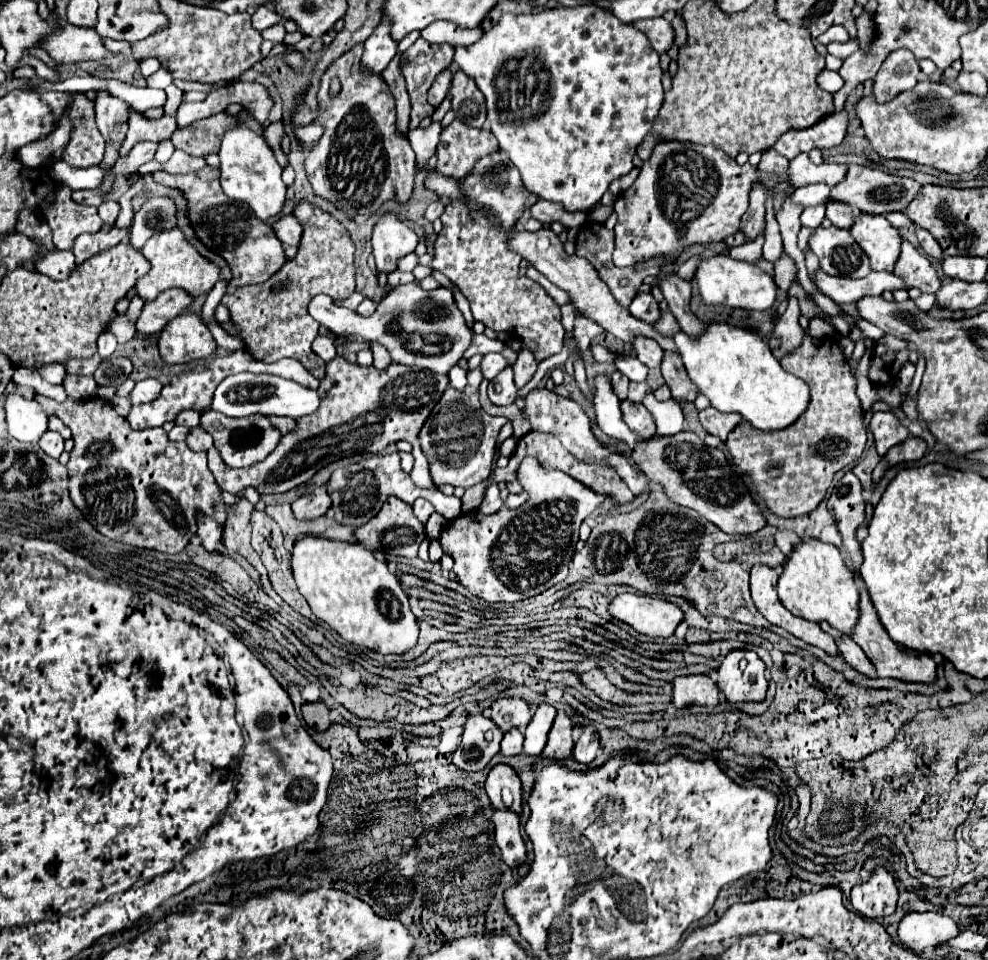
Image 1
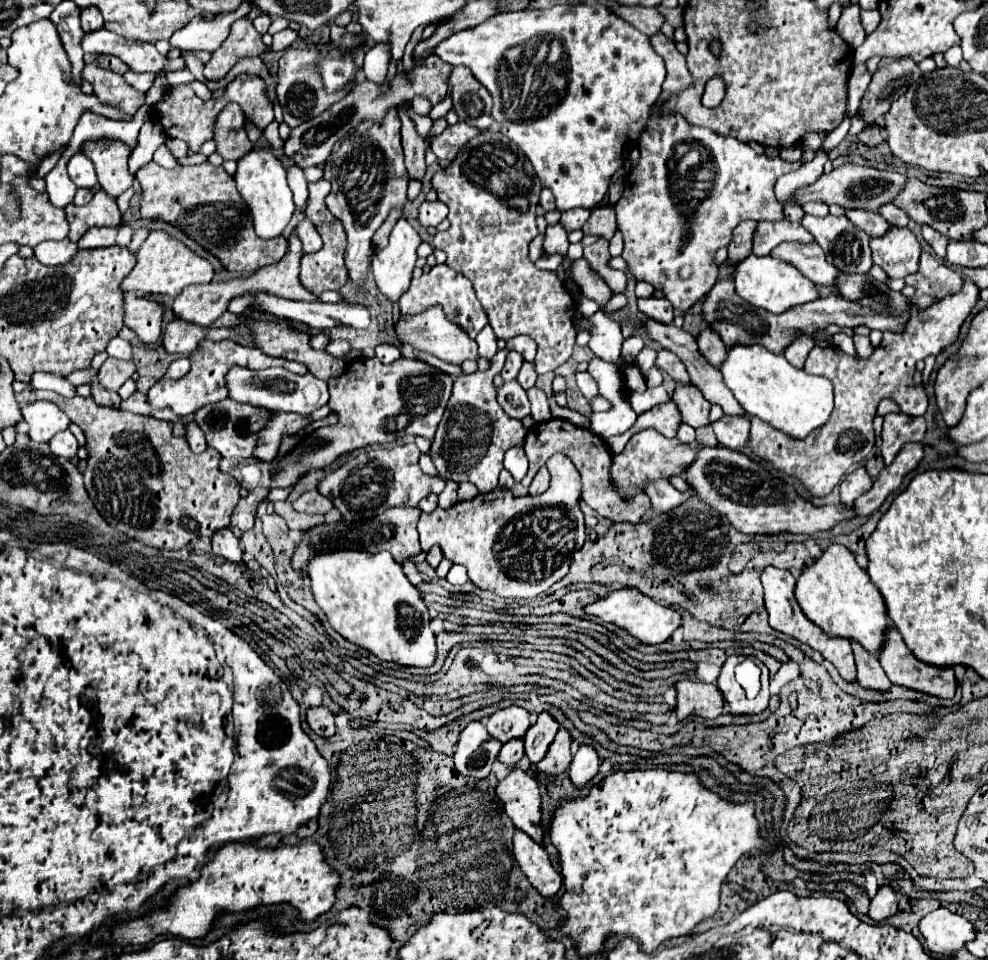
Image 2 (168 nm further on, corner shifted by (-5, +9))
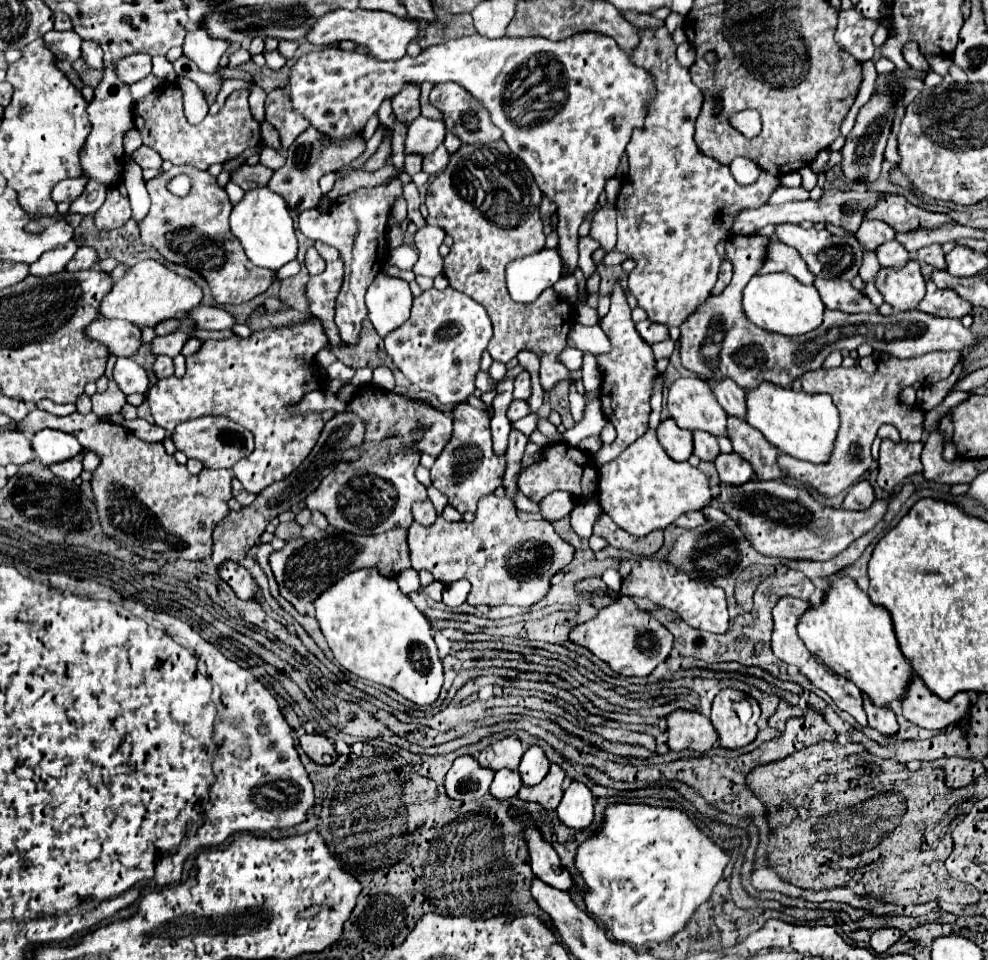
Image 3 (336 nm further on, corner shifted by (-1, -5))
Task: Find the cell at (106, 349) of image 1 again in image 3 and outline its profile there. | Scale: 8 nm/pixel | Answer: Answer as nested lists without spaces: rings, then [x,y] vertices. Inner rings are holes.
[[[117,358],[113,368],[113,378],[125,394],[133,394],[133,392],[143,394],[149,384],[147,372],[133,358]]]

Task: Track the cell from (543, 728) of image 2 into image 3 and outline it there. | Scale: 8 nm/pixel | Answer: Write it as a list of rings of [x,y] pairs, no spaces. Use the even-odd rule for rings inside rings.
[[[529,746],[527,752],[523,754],[521,764],[519,764],[517,770],[521,774],[523,784],[527,784],[527,786],[539,784],[547,776],[547,772],[549,772],[549,760],[547,760],[543,748]]]

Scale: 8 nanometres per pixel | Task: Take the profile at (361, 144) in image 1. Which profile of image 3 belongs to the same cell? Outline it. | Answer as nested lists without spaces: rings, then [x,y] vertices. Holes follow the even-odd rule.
[[[379,184],[373,188],[353,190],[349,192],[347,198],[345,196],[337,198],[335,204],[331,204],[329,212],[319,212],[315,208],[309,208],[307,212],[299,214],[299,220],[297,220],[299,230],[311,240],[321,240],[325,244],[335,246],[341,252],[341,258],[345,262],[345,278],[335,306],[335,324],[345,344],[357,342],[361,322],[367,318],[365,292],[371,280],[375,278],[375,274],[385,266],[387,218],[389,218],[389,210],[393,208],[399,196],[401,196],[401,184]]]

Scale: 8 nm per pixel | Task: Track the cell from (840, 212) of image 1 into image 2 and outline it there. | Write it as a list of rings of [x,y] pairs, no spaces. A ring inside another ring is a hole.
[[[847,210],[845,216],[847,216],[855,226],[859,226],[863,232],[867,232],[871,238],[881,238],[881,236],[885,236],[885,234],[891,230],[889,222],[887,222],[879,212]]]

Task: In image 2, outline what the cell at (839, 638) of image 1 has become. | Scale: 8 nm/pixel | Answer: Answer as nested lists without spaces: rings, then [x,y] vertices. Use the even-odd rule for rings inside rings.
[[[855,642],[853,646],[853,654],[855,654],[855,664],[857,664],[857,680],[863,688],[869,690],[879,690],[879,692],[887,692],[893,684],[889,682],[889,678],[885,676],[879,660],[871,658],[871,654],[863,652],[861,646],[857,646]]]

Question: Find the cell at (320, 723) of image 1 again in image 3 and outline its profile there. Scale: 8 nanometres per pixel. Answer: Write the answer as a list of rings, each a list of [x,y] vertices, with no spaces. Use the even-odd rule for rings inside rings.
[[[303,734],[299,744],[303,752],[317,764],[331,764],[337,760],[337,752],[325,734]]]

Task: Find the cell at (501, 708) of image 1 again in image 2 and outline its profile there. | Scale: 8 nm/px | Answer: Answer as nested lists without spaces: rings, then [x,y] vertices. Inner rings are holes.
[[[519,706],[503,708],[487,720],[487,732],[501,744],[513,738],[523,738],[529,726],[531,726],[531,714]]]

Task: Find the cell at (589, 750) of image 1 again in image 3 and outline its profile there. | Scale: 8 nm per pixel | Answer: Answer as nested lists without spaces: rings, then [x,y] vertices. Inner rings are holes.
[[[571,780],[561,804],[557,806],[557,816],[573,830],[587,828],[593,820],[593,792],[579,780]]]

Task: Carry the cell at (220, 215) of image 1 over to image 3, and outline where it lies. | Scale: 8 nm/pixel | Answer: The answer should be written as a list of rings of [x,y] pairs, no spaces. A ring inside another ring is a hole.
[[[173,166],[169,172],[147,180],[147,192],[151,196],[151,208],[139,224],[141,242],[153,246],[163,258],[199,272],[209,282],[215,302],[241,304],[255,298],[271,286],[273,272],[251,264],[251,260],[243,252],[243,246],[231,234],[229,214],[233,204],[227,192],[221,186],[217,186],[215,176],[197,168]],[[181,172],[191,178],[191,190],[183,198],[167,190],[167,184],[175,178],[175,174]]]

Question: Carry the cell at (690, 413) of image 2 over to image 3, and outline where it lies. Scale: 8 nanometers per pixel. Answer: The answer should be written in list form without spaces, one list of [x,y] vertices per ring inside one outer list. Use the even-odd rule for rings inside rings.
[[[693,432],[693,454],[701,460],[715,460],[719,454],[715,436],[709,436],[709,432]]]

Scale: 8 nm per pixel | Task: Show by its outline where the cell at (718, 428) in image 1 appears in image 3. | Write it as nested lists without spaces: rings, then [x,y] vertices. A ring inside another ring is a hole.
[[[737,452],[719,454],[719,456],[715,458],[715,466],[717,466],[719,478],[721,478],[723,484],[739,486],[739,484],[751,480],[751,474],[753,474],[751,464],[747,464]]]

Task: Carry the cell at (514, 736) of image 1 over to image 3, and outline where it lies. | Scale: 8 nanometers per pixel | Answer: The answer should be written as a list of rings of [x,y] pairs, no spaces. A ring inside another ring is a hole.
[[[499,770],[495,772],[495,780],[491,784],[491,794],[499,800],[505,800],[505,798],[511,798],[519,792],[521,788],[521,780],[519,780],[519,772],[517,770]]]

